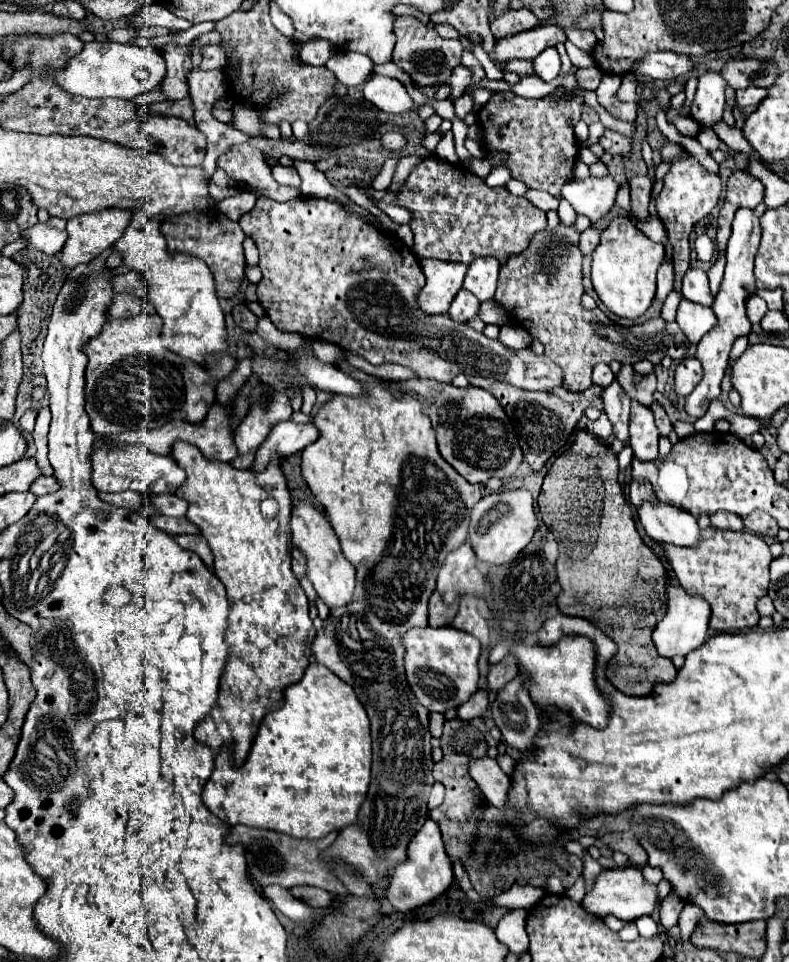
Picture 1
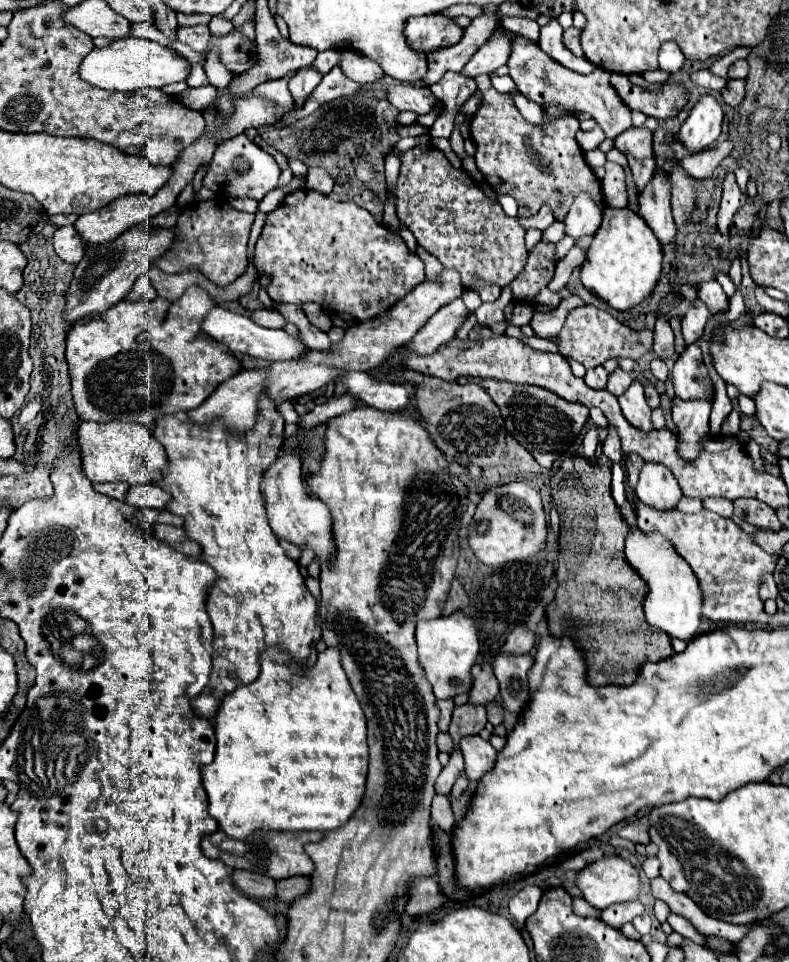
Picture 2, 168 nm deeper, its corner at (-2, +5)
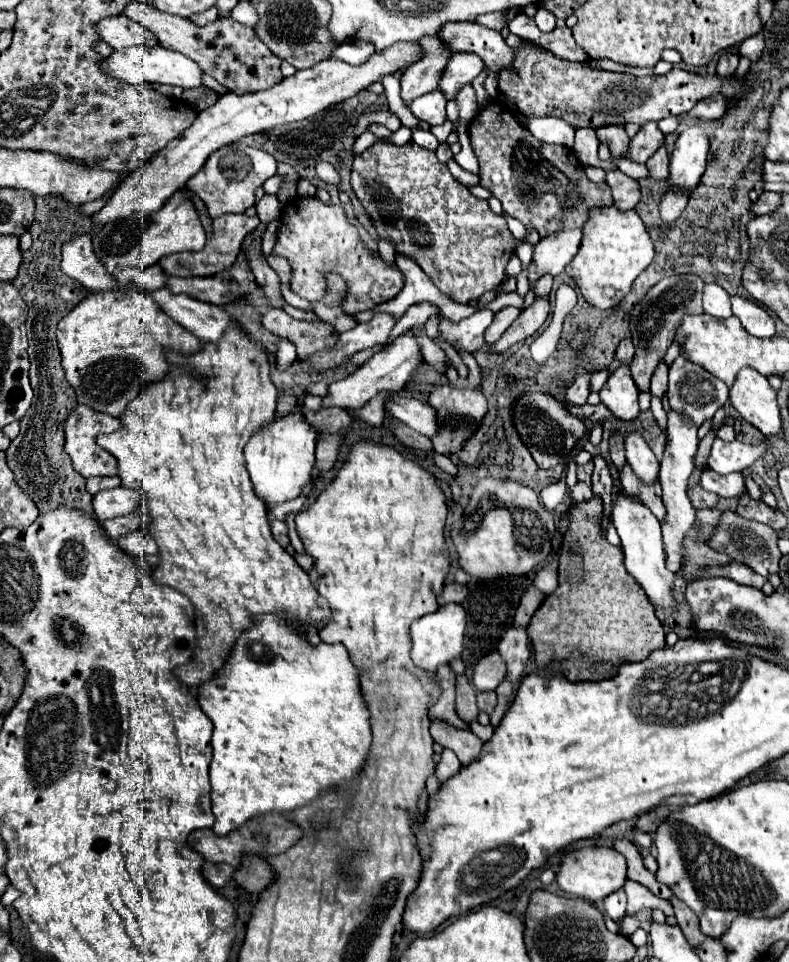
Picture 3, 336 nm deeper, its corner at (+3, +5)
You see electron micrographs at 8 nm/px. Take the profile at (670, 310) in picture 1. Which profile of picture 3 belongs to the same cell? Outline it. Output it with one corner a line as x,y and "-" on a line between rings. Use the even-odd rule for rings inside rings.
661,362
657,372
651,378
651,394
657,398
663,398
665,392
667,392
667,366
665,362

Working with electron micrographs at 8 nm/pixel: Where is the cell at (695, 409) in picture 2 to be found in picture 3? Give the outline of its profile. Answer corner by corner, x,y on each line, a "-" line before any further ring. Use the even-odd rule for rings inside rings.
669,412
669,442
665,448
665,456
661,460
661,470
659,470
659,480
663,486
663,504
665,504
665,520
661,522
663,526
663,540
665,540
665,558
669,564
669,570
673,574
679,572
681,568
681,540
685,538
685,532
689,532
689,528
695,522
695,508
687,496
687,480
693,472
693,456
697,452
697,428
695,426
687,426
683,422
683,416
679,416
677,412

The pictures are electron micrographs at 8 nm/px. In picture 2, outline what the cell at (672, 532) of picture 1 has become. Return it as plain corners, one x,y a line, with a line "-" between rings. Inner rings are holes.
646,462
640,472
636,496
650,508
674,510
682,498
682,490
668,468
664,468
662,464

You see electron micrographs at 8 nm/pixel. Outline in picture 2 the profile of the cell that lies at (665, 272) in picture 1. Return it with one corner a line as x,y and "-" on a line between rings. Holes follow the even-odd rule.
656,168
654,178
640,194
638,216
648,224
662,246
670,246
674,242
676,226
670,212
670,184
664,170

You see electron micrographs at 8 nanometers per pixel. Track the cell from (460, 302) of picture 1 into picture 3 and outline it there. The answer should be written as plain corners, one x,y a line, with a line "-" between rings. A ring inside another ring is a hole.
413,330
401,334
391,346
387,346
383,352
375,354
373,358
369,358
361,368
357,368
353,374
349,374
343,380
337,380
333,384
329,384
329,392
323,398
323,406
331,408
331,406
339,406
339,408
347,408
347,410
359,410
363,408
377,392
381,390
389,390
389,392
401,392
407,378
411,376
411,372
415,370
415,366
421,360
421,348
417,344
417,338
413,334

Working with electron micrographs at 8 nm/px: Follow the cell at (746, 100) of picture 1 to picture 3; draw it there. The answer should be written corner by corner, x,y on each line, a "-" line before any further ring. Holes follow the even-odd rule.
715,94
707,100
697,102
695,108
691,112
687,112
687,116
699,118
699,120
717,120
717,118
725,116
725,96

